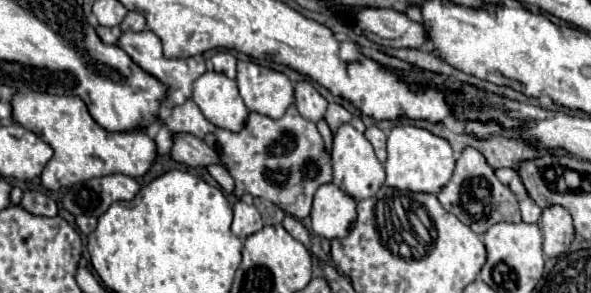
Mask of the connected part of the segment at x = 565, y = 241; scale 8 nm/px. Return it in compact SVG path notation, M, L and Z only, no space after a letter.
M546 207L542 211L540 227L544 233L544 253L548 257L558 257L568 251L572 239L574 239L574 227L572 227L572 215L560 207Z

